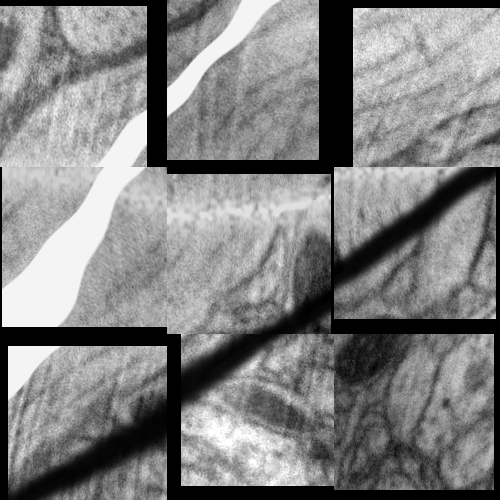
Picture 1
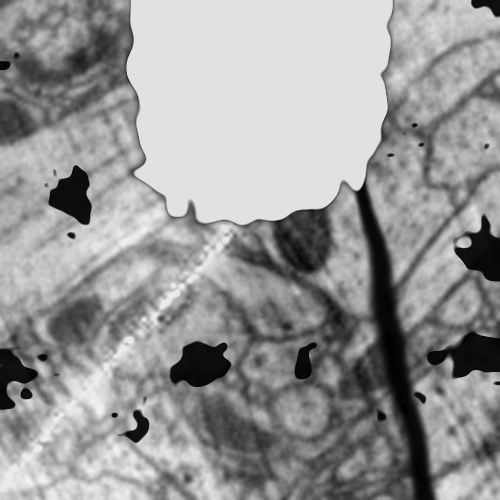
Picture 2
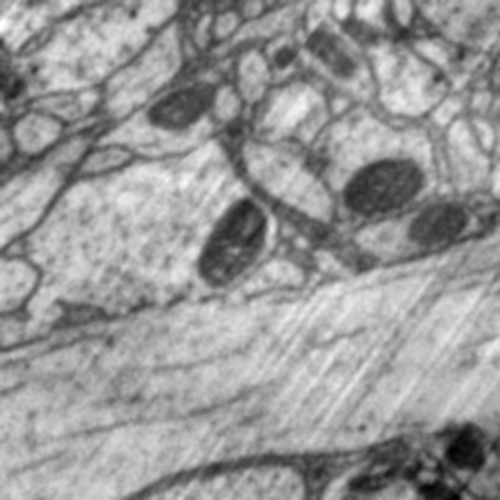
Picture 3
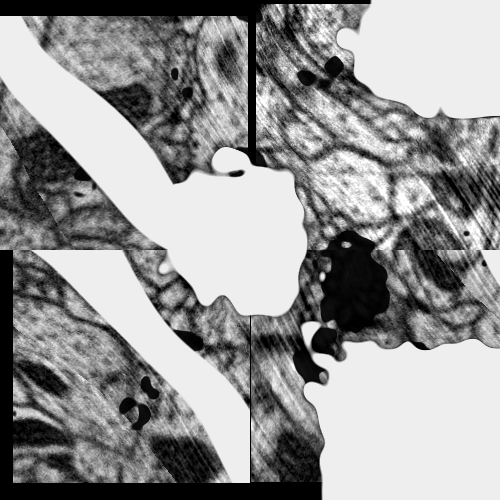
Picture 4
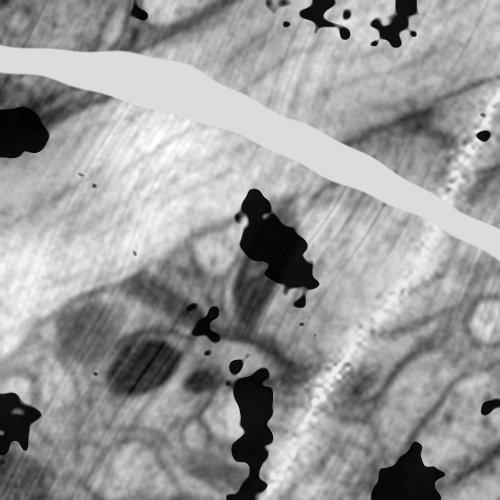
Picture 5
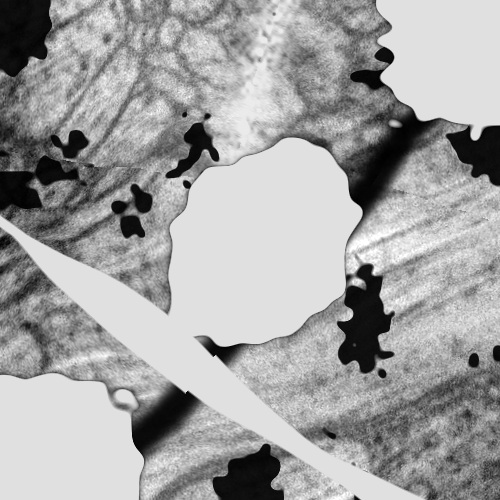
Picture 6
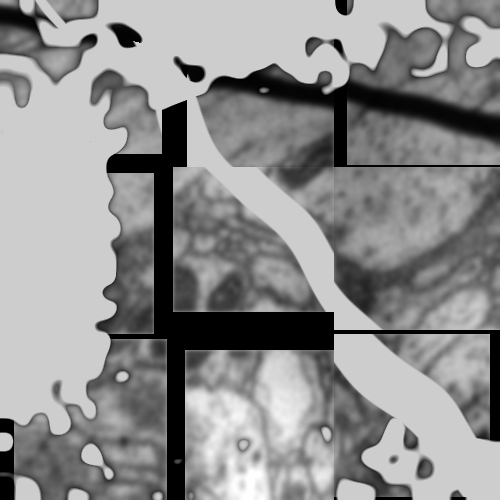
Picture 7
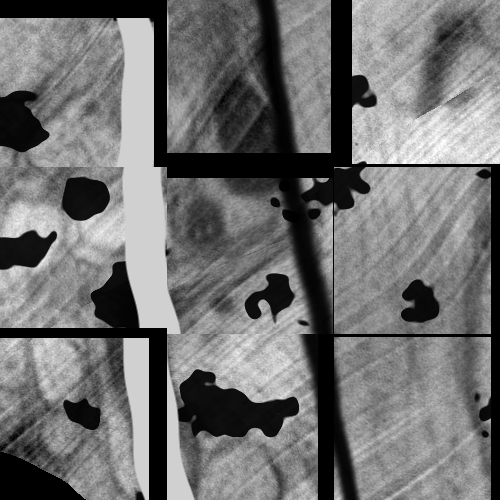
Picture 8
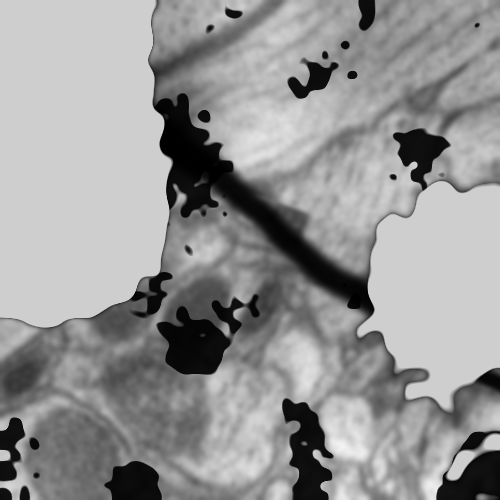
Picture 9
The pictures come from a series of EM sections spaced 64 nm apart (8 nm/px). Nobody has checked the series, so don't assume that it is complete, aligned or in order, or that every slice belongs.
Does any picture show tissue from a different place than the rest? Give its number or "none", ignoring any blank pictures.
4

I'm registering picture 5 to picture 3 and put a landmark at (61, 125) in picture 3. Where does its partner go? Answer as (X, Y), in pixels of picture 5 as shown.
(465, 340)

